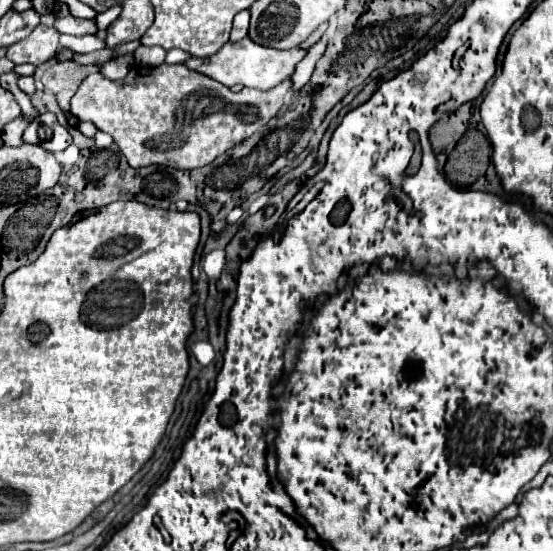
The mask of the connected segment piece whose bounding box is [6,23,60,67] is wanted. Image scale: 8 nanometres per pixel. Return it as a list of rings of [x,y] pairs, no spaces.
[[[42,25],[28,35],[28,39],[20,39],[18,43],[12,43],[8,47],[6,57],[14,63],[32,63],[32,65],[42,65],[50,59],[54,59],[58,51],[58,31],[54,27]]]

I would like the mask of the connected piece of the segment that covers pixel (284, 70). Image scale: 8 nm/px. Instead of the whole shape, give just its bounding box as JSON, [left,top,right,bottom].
[188,37,306,89]

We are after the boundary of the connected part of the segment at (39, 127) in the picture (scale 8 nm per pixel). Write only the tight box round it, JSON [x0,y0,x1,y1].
[22,113,72,153]

